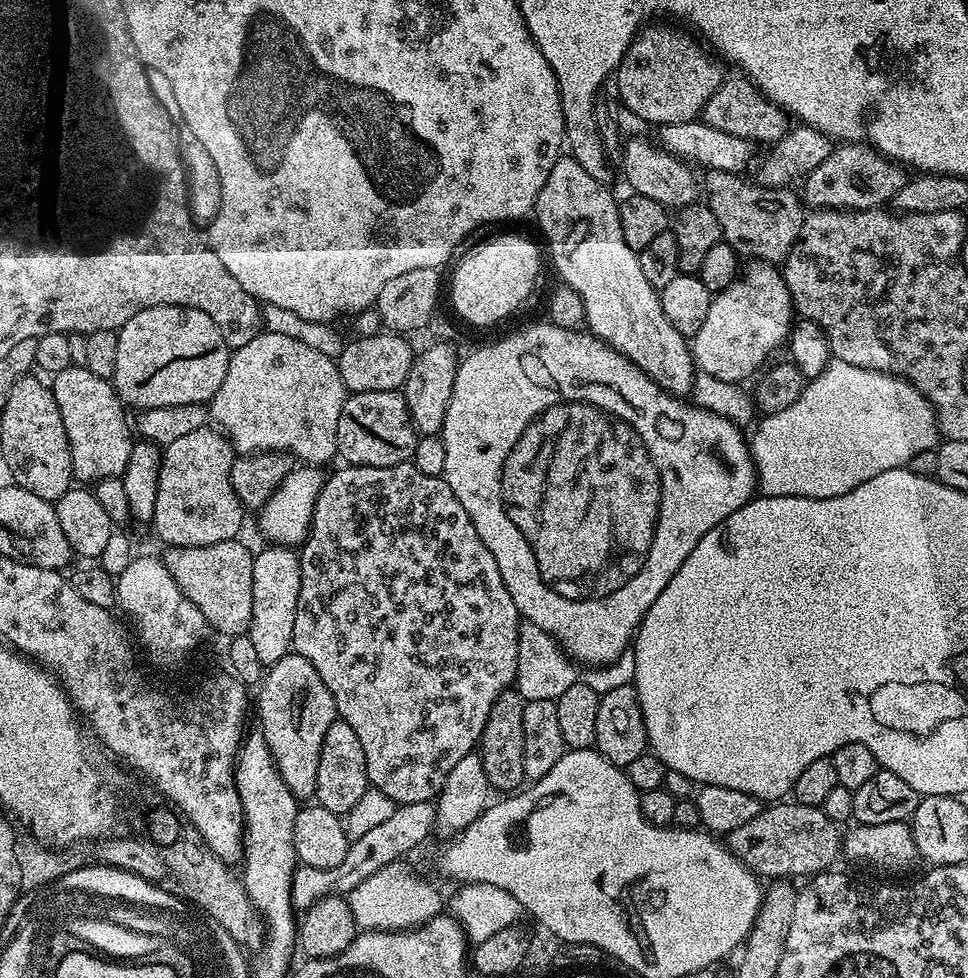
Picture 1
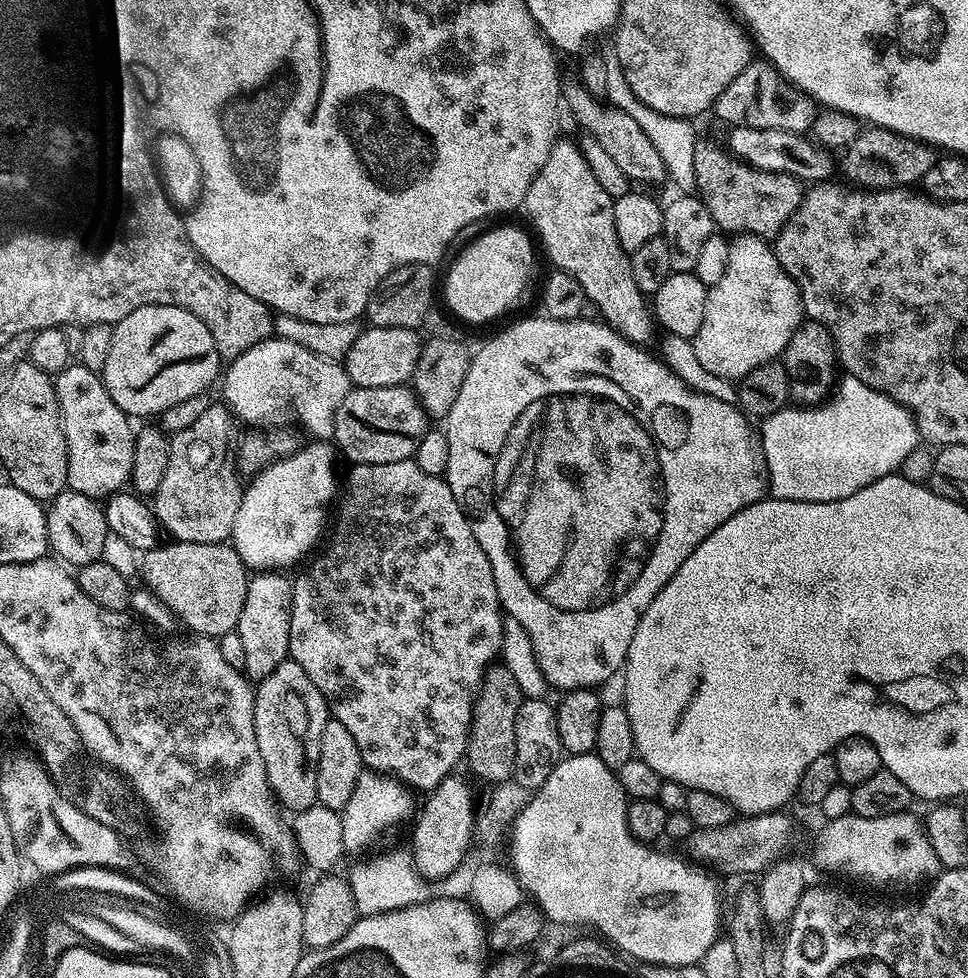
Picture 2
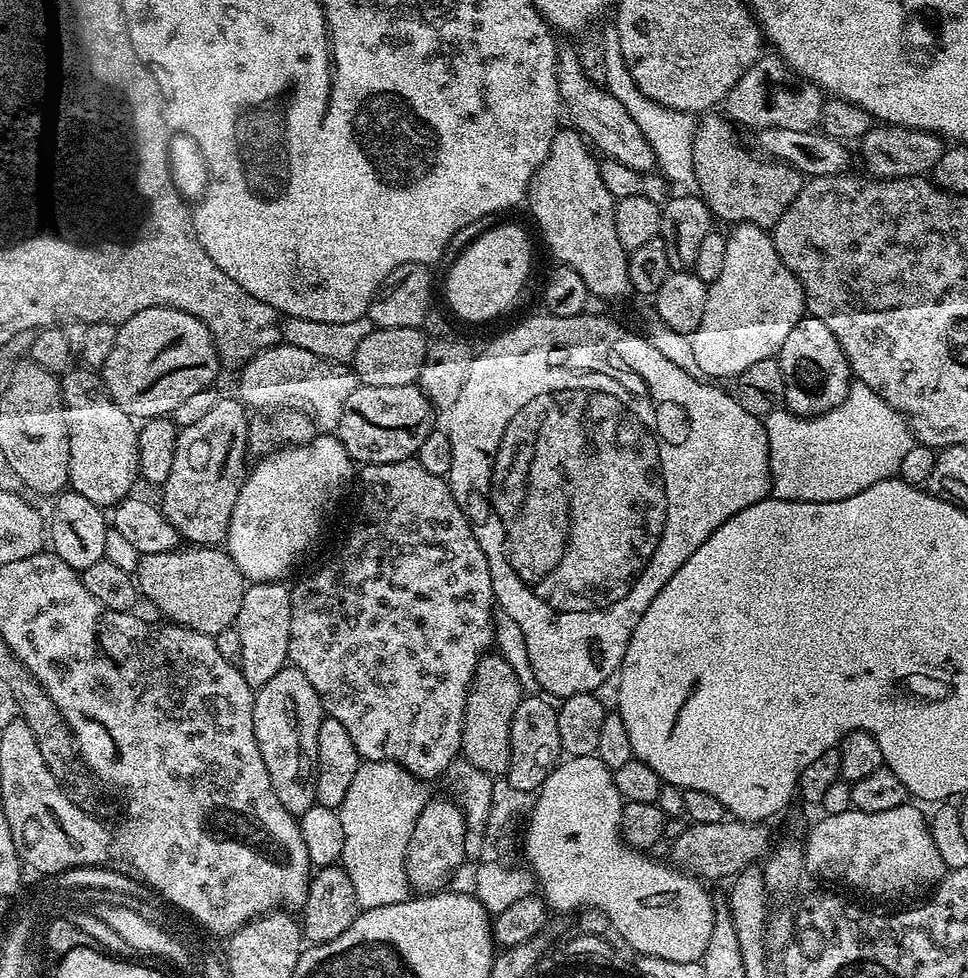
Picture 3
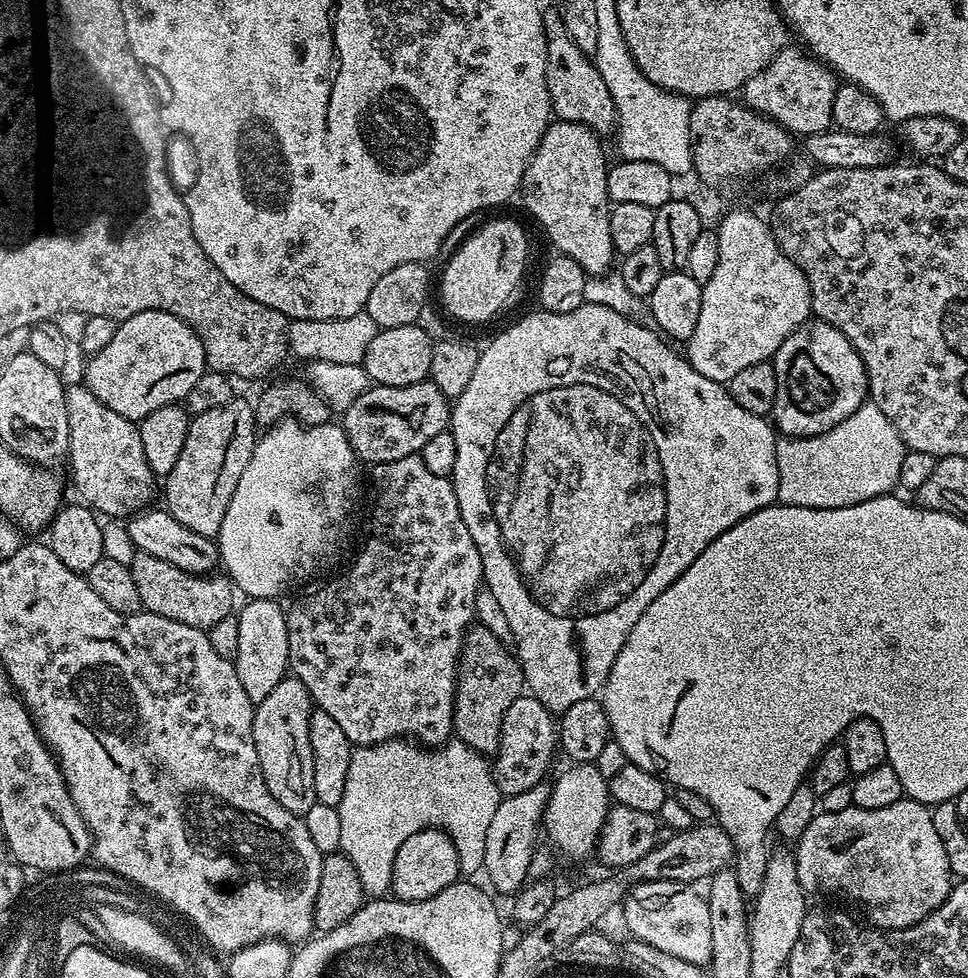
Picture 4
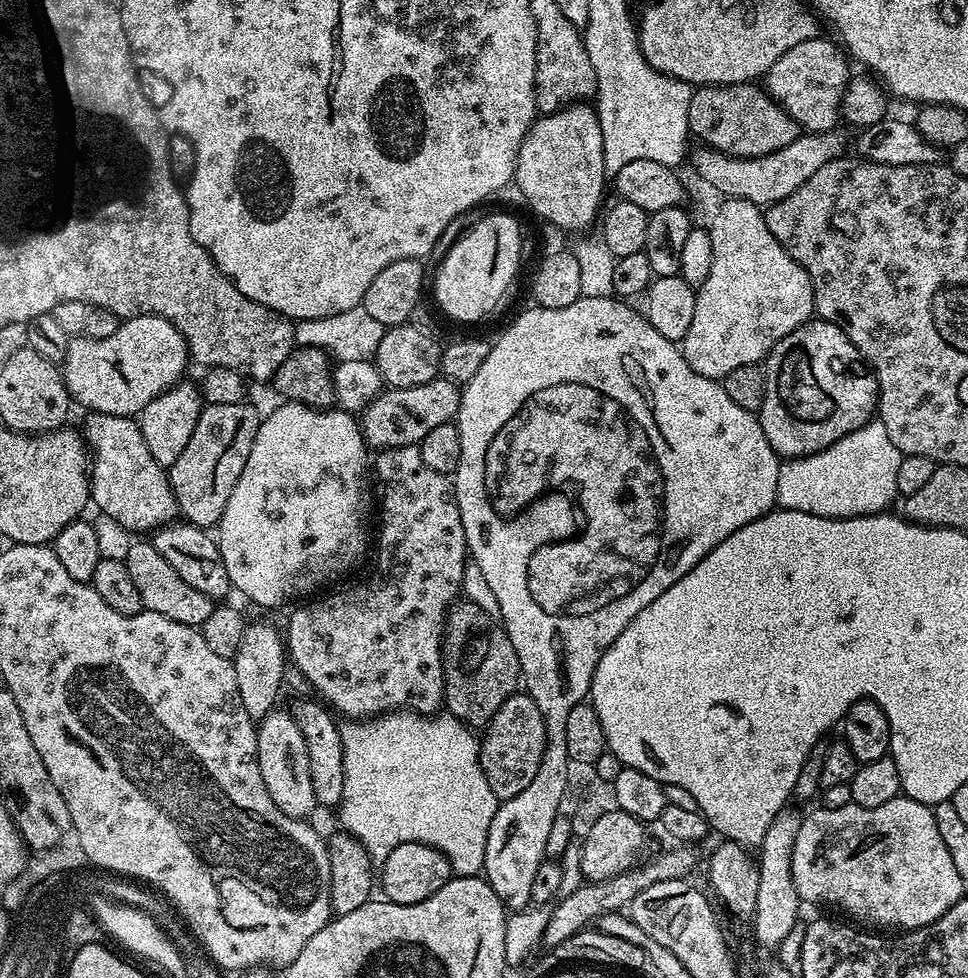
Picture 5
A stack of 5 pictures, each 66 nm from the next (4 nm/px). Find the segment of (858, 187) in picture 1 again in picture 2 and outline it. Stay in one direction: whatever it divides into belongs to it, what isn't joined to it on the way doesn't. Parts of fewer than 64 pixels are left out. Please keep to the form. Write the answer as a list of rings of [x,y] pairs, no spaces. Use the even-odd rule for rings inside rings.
[[[875,126],[865,127],[854,138],[854,142],[850,142],[850,146],[843,149],[841,159],[838,164],[839,171],[844,171],[844,176],[849,185],[859,186],[864,190],[883,190],[886,188],[906,188],[911,189],[913,186],[919,185],[920,179],[926,174],[926,170],[930,170],[930,166],[936,163],[938,156],[933,149],[927,144],[916,140],[909,139],[908,136],[899,136],[896,132],[889,131],[888,128],[878,128]]]

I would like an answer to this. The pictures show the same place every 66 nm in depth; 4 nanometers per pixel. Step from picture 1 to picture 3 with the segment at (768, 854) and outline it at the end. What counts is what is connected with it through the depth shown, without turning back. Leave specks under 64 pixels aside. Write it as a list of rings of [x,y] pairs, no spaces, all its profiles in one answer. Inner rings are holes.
[[[726,818],[722,822],[689,823],[687,827],[677,834],[672,844],[671,863],[681,872],[687,872],[704,882],[724,880],[727,876],[739,877],[743,868],[751,869],[755,860],[763,861],[770,848],[768,832],[764,829],[767,827],[760,822]]]

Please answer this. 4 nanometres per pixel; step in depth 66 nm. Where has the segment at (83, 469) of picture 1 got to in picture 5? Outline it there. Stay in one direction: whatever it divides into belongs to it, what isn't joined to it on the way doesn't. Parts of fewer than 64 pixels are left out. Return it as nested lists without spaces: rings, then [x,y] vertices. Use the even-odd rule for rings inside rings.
[[[91,413],[82,427],[82,435],[90,449],[90,500],[97,504],[103,515],[114,518],[129,534],[148,534],[163,524],[173,523],[177,519],[174,490],[168,481],[168,473],[146,450],[142,430],[135,419],[114,414]]]

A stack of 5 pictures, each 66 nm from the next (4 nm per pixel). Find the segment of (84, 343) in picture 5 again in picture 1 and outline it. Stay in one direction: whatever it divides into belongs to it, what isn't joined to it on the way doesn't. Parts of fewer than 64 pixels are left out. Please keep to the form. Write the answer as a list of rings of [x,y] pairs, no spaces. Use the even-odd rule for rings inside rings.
[[[159,304],[134,314],[119,328],[118,362],[111,383],[129,409],[207,405],[226,378],[229,355],[218,326],[202,310]]]

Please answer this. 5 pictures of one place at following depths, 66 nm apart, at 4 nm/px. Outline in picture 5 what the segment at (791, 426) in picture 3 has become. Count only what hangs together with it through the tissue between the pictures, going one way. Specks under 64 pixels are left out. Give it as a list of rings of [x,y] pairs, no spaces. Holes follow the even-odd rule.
[[[873,418],[858,430],[846,434],[828,448],[809,456],[794,456],[785,459],[778,470],[776,503],[786,510],[798,510],[822,518],[854,518],[873,516],[875,512],[891,509],[892,499],[897,499],[898,462],[902,453],[892,447],[890,434],[879,418]]]

